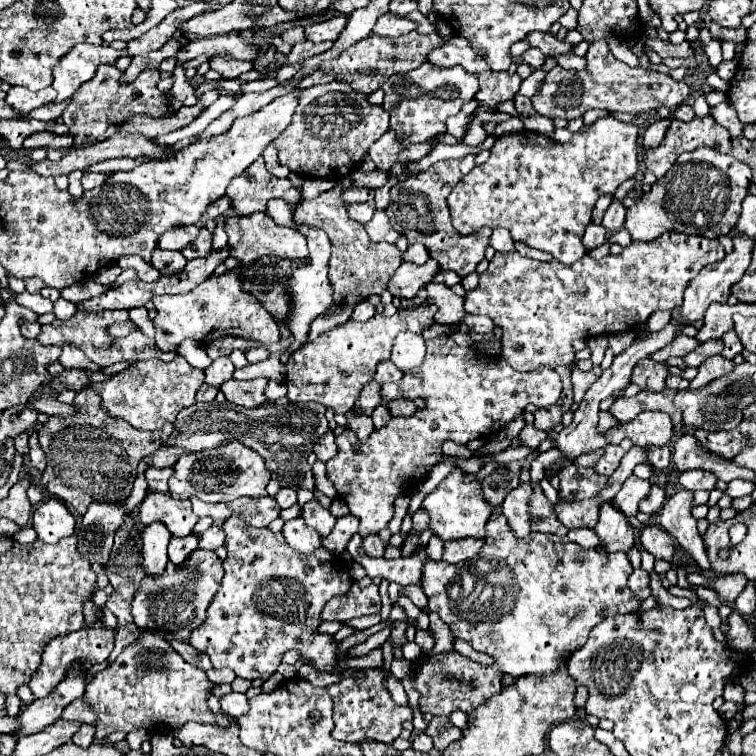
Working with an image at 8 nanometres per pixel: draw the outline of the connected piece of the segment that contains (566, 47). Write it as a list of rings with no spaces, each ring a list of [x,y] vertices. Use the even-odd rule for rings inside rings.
[[[532,32],[528,38],[530,46],[542,50],[546,56],[558,56],[558,54],[568,54],[574,50],[574,44],[570,42],[560,42],[556,36],[552,34],[544,34],[544,32]]]

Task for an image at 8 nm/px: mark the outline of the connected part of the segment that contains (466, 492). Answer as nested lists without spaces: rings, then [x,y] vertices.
[[[452,470],[438,488],[428,494],[422,502],[422,510],[430,516],[430,530],[432,534],[440,536],[444,542],[448,540],[462,540],[462,538],[484,538],[484,526],[492,514],[492,508],[482,498],[480,482],[462,482],[466,474],[460,470]]]

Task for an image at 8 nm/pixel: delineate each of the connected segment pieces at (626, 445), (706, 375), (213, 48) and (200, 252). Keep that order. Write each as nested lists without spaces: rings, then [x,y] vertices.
[[[622,440],[622,444],[608,444],[604,450],[604,456],[600,458],[600,462],[594,466],[594,470],[598,472],[598,474],[604,474],[604,476],[610,476],[616,468],[618,468],[618,464],[620,464],[620,460],[622,460],[622,456],[632,448],[634,444],[630,442],[630,440]]]
[[[712,356],[710,360],[706,360],[698,368],[696,378],[690,380],[690,390],[696,390],[696,388],[702,388],[702,386],[710,384],[714,378],[720,378],[720,376],[732,372],[732,368],[734,368],[734,362],[732,360],[726,360],[722,356]]]
[[[226,34],[226,36],[212,36],[212,38],[198,38],[194,42],[184,44],[184,50],[190,58],[200,54],[216,56],[216,54],[230,54],[238,60],[254,60],[258,56],[258,48],[244,42],[240,34]]]
[[[202,228],[198,238],[194,242],[190,242],[186,248],[182,248],[182,254],[184,254],[186,260],[202,258],[210,252],[210,246],[212,246],[212,232],[208,228]]]

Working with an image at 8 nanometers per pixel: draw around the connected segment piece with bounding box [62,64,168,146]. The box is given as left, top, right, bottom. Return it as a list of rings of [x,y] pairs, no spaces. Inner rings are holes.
[[[102,64],[96,70],[96,76],[92,80],[88,80],[86,84],[82,84],[82,88],[78,88],[78,94],[72,96],[70,106],[66,108],[66,112],[62,114],[64,124],[68,126],[70,134],[74,136],[74,146],[86,146],[90,142],[94,142],[98,136],[102,136],[102,132],[120,122],[126,120],[134,114],[154,114],[156,116],[164,116],[168,110],[168,100],[164,98],[164,94],[156,88],[158,80],[160,80],[160,70],[144,70],[134,84],[120,84],[120,76],[122,72],[110,64]]]

